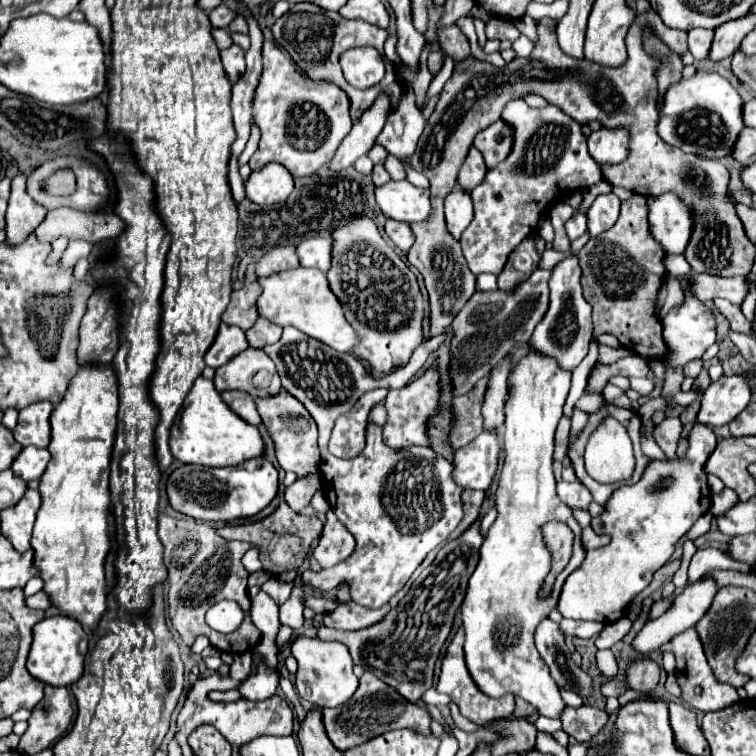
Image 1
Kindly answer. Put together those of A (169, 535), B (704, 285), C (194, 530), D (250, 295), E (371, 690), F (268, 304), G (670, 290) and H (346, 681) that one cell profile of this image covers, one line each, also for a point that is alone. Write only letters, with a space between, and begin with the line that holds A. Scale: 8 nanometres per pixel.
A C
B
D
E
F
G
H

